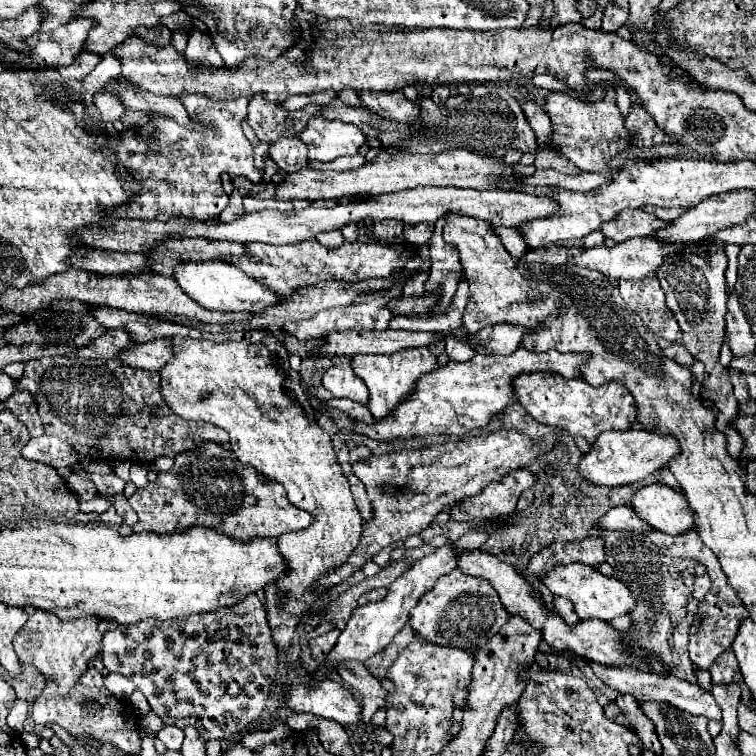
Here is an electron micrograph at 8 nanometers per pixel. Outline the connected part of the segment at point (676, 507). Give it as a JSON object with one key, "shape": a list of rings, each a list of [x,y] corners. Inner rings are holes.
{"shape":[[[659,482],[637,490],[631,508],[651,528],[665,534],[675,536],[693,528],[693,512],[689,510],[685,496]]]}

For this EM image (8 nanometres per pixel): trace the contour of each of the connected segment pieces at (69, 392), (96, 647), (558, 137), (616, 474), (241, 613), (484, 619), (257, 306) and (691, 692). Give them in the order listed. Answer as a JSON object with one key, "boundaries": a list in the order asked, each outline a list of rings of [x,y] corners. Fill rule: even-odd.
{"boundaries":[[[[43,356],[27,362],[17,388],[37,398],[45,432],[69,440],[75,452],[85,458],[125,458],[145,464],[159,456],[175,458],[179,452],[209,440],[229,440],[229,434],[217,426],[181,422],[159,392],[157,372],[125,368],[117,360]]],[[[35,610],[25,626],[21,626],[21,632],[15,634],[13,648],[23,664],[35,666],[47,680],[55,680],[59,684],[59,690],[67,694],[101,650],[101,632],[97,624],[99,620],[93,618],[61,620],[49,612]]],[[[603,86],[605,94],[601,100],[579,100],[579,98],[573,98],[569,94],[559,94],[559,92],[551,92],[545,96],[545,104],[543,104],[543,110],[545,114],[551,118],[551,144],[559,150],[561,156],[565,156],[567,160],[571,160],[577,168],[581,168],[583,172],[599,172],[599,174],[607,174],[607,172],[613,172],[609,170],[609,160],[615,158],[619,152],[623,152],[627,146],[629,146],[629,130],[625,128],[625,120],[623,116],[619,114],[617,110],[617,102],[615,102],[615,90],[611,86]]],[[[613,430],[597,436],[597,440],[591,444],[591,450],[577,464],[577,472],[591,484],[627,486],[661,470],[673,456],[677,456],[675,436],[661,436],[647,430]]],[[[257,594],[247,596],[233,608],[223,608],[221,612],[209,612],[205,616],[185,616],[185,620],[173,620],[173,624],[157,624],[157,620],[143,620],[131,626],[121,624],[105,632],[101,652],[105,668],[133,680],[145,694],[151,710],[165,724],[177,728],[195,726],[205,740],[219,738],[237,742],[239,736],[255,730],[277,668],[277,646],[271,638],[265,606],[259,602]]],[[[455,568],[451,574],[441,576],[435,586],[419,598],[415,610],[411,610],[409,626],[417,636],[437,646],[475,650],[485,646],[487,640],[495,636],[507,620],[509,614],[505,612],[497,592],[487,580],[467,576],[459,568]]],[[[211,260],[211,262],[183,262],[173,268],[173,278],[181,286],[181,290],[201,304],[203,308],[209,310],[223,310],[223,312],[259,312],[267,306],[273,306],[279,296],[265,288],[263,284],[255,282],[247,274],[243,274],[239,268],[233,264],[225,264],[221,260]]],[[[593,664],[595,674],[609,684],[613,690],[621,692],[621,694],[631,694],[637,700],[661,700],[661,702],[669,702],[675,708],[681,708],[693,716],[705,716],[707,720],[721,720],[721,708],[719,704],[713,700],[711,692],[703,690],[697,684],[685,684],[685,680],[677,680],[675,676],[657,676],[651,672],[635,672],[635,668],[627,668],[627,666],[599,666]]]]}

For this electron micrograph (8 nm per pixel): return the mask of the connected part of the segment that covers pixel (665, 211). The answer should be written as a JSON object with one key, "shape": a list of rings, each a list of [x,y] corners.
{"shape":[[[643,206],[643,210],[645,212],[649,212],[649,214],[653,214],[655,218],[659,218],[659,220],[663,220],[663,222],[667,222],[667,220],[675,220],[677,216],[681,216],[681,212],[685,212],[683,208],[657,208],[657,206]]]}

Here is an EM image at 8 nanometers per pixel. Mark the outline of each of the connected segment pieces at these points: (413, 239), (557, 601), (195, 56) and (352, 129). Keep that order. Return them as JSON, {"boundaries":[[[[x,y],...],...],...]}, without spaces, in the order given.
{"boundaries":[[[[421,222],[421,224],[403,224],[403,236],[405,236],[405,240],[411,242],[411,244],[415,244],[417,248],[421,244],[425,244],[431,238],[431,234],[433,234],[431,224],[425,224],[425,222]]],[[[555,596],[555,598],[553,598],[553,604],[555,604],[555,610],[561,612],[561,616],[565,616],[565,620],[569,620],[569,624],[577,624],[579,616],[575,614],[571,600],[561,598],[561,596]]],[[[193,26],[189,32],[189,44],[185,48],[185,56],[189,56],[189,62],[193,64],[223,66],[223,58],[219,56],[211,36],[201,32],[197,26]]],[[[319,116],[307,122],[299,138],[309,150],[309,160],[319,162],[331,162],[339,156],[353,156],[365,143],[365,134],[357,126]]]]}

